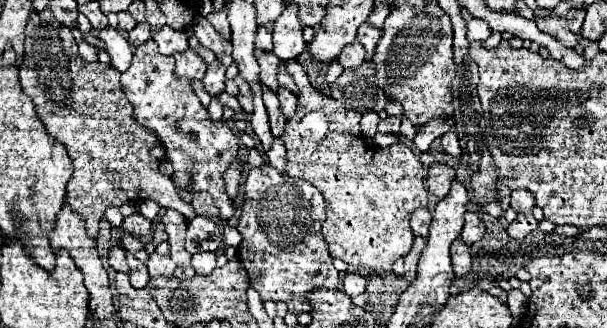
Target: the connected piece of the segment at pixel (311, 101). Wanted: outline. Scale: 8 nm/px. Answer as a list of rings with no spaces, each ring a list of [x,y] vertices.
[[[290,60],[286,62],[286,68],[298,86],[298,110],[294,118],[286,122],[286,130],[282,136],[284,146],[288,150],[286,174],[292,178],[308,180],[312,186],[316,186],[322,192],[326,200],[326,214],[328,214],[322,226],[322,234],[332,258],[340,258],[356,268],[390,270],[392,264],[412,248],[414,234],[410,230],[410,214],[428,204],[422,162],[406,144],[392,144],[388,148],[368,144],[368,140],[362,138],[360,132],[360,118],[362,118],[360,112],[346,110],[332,96],[320,94],[310,84],[306,70],[302,68],[300,62]]]

